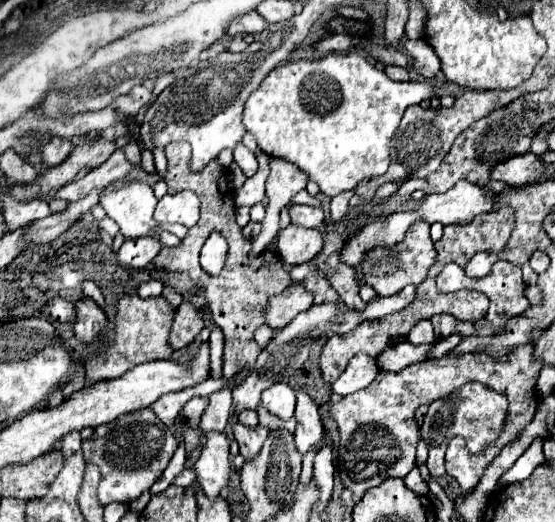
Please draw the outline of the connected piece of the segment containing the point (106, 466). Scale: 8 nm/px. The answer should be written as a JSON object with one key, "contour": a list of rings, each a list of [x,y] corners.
{"contour":[[[152,409],[136,411],[132,415],[122,415],[116,423],[100,425],[94,429],[94,435],[82,441],[84,459],[100,467],[102,481],[98,485],[100,505],[108,503],[130,503],[140,497],[144,489],[150,489],[154,481],[168,467],[178,443],[170,429],[156,419]]]}

